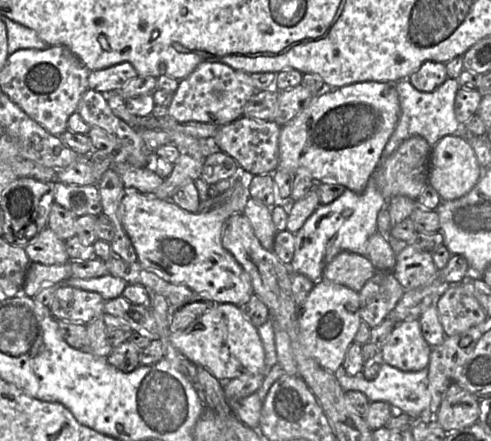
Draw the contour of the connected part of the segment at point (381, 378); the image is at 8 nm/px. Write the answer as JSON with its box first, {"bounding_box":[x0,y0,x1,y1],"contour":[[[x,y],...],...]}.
{"bounding_box":[333,363,435,421],"contour":[[[382,363],[373,380],[364,378],[363,373],[348,375],[342,365],[333,373],[339,385],[345,391],[356,390],[366,395],[370,402],[384,401],[396,412],[404,412],[412,417],[420,417],[419,421],[430,421],[435,414],[430,413],[431,396],[428,390],[428,367],[415,372],[401,371],[389,364]]]}

